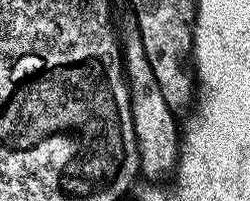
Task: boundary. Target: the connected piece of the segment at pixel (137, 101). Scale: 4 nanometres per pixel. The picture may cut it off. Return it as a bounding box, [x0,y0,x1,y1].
[121,27,180,181]

